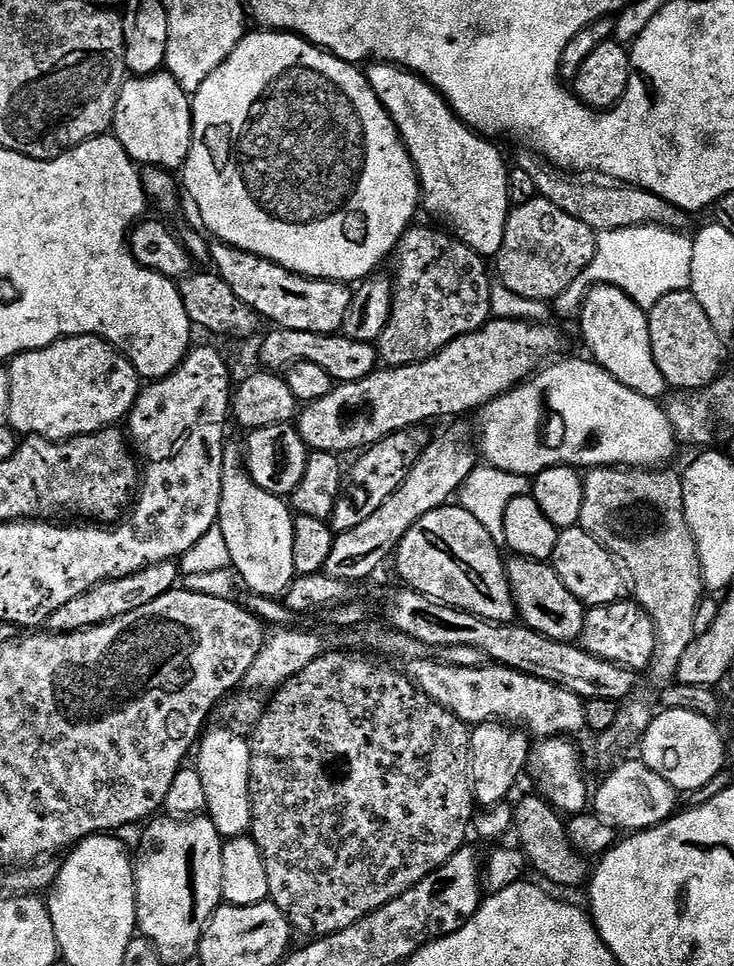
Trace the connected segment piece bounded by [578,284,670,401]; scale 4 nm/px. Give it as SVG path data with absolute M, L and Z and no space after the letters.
M598 284L589 288L583 304L580 306L578 321L580 332L584 335L584 344L588 347L587 355L622 386L630 386L638 394L659 401L664 391L669 391L666 378L654 362L650 346L648 312L639 308L622 290L609 284Z

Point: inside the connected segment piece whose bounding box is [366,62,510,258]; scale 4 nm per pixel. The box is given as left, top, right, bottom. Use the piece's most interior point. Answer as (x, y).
(462, 177)

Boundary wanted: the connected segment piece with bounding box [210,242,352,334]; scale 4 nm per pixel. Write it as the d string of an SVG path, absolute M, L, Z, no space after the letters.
M223 242L211 245L210 264L216 275L224 279L226 286L238 294L240 301L250 306L267 323L269 320L269 325L318 334L337 333L344 325L346 310L352 301L352 292L347 283L297 276L273 260L264 260L261 256Z

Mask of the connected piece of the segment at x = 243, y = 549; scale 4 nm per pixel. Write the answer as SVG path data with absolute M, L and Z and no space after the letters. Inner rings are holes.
M225 443L224 473L222 474L222 502L218 527L225 539L232 559L231 567L235 575L248 587L249 593L269 598L283 597L297 574L294 570L294 512L281 497L262 490L251 478L244 462L241 445Z

